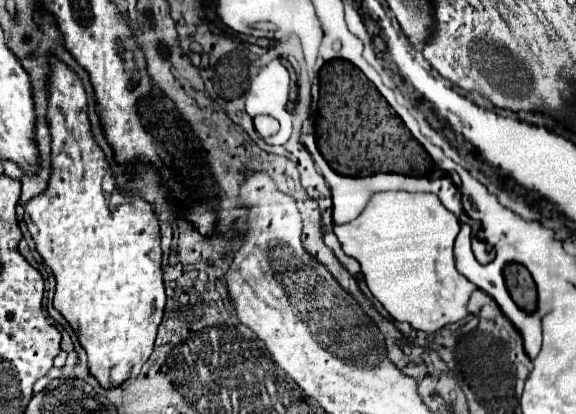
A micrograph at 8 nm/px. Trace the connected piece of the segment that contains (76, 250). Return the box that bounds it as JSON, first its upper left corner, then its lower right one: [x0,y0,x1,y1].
[25,58,165,390]

